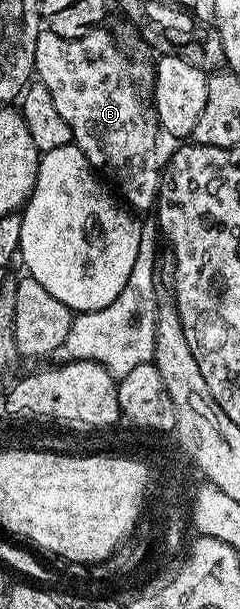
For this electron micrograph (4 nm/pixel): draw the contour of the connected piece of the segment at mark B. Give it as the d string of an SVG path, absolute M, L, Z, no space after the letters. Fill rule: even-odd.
M104 27L92 29L82 35L82 39L62 39L62 35L41 31L34 47L35 76L39 84L50 91L55 109L70 126L74 144L82 151L82 155L86 155L93 169L115 186L119 196L133 210L151 210L160 196L162 176L162 161L156 158L158 126L149 114L148 117L144 114L144 105L140 102L142 93L130 72L130 61L125 50L116 46L115 39L106 30Z

